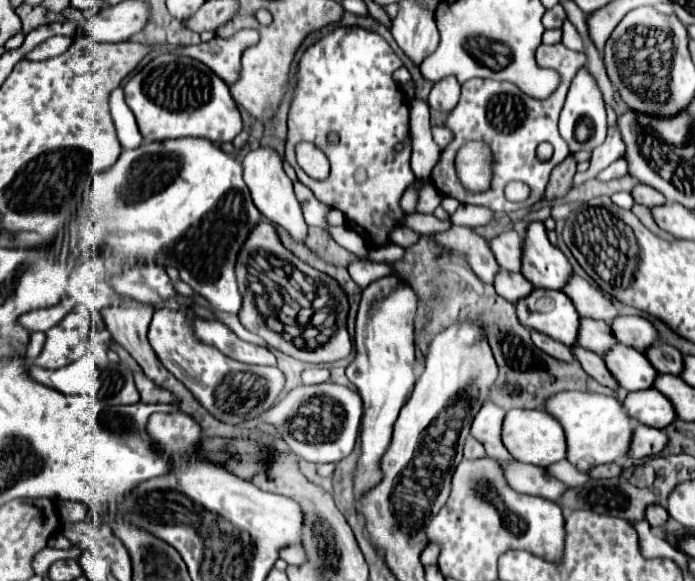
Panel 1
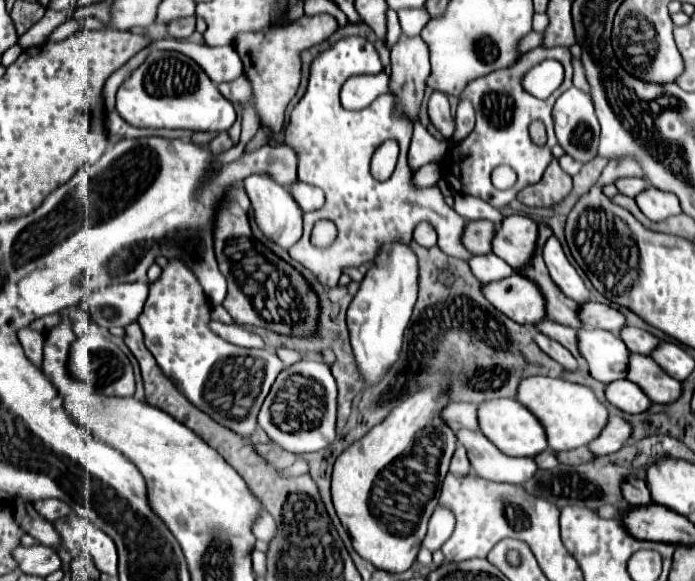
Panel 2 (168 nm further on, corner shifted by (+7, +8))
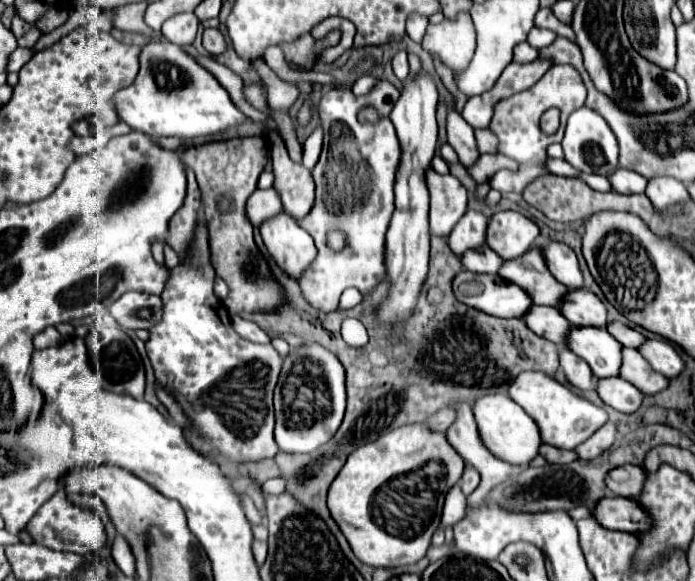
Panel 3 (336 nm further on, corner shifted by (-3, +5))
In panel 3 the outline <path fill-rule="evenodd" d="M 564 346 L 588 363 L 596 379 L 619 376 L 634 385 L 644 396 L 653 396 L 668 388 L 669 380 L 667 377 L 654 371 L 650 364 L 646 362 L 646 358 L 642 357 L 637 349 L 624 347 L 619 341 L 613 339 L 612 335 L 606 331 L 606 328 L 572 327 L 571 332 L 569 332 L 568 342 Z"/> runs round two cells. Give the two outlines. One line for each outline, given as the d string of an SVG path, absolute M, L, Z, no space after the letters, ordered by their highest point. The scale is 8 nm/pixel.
M572 327L564 346L588 363L596 379L617 377L621 370L623 346L606 328Z
M623 346L621 355L622 363L618 376L634 385L644 396L653 396L668 388L667 377L654 371L637 349Z

